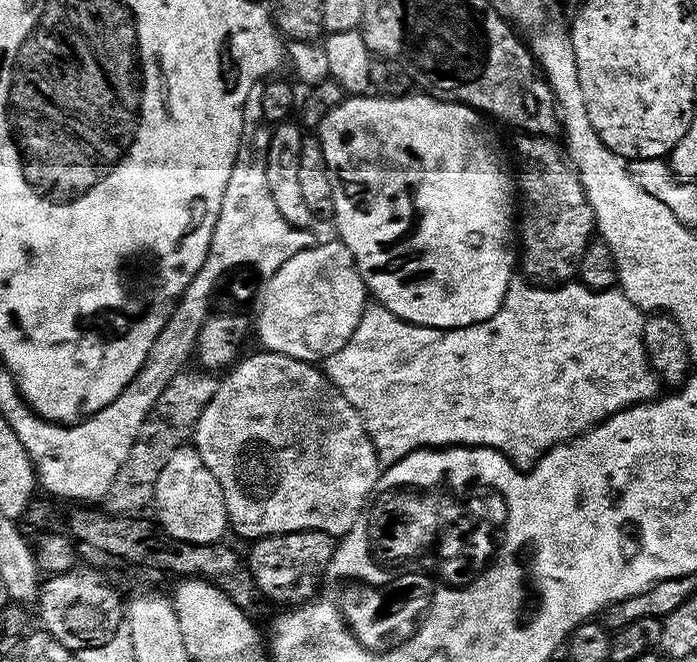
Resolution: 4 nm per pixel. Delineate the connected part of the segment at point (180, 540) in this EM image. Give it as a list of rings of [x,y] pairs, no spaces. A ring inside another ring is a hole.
[[[192,446],[180,448],[178,454],[166,462],[166,470],[162,470],[162,478],[158,478],[155,512],[164,535],[176,544],[219,544],[230,532],[222,486],[218,486],[214,474],[210,474],[206,462],[202,462],[199,452]]]

